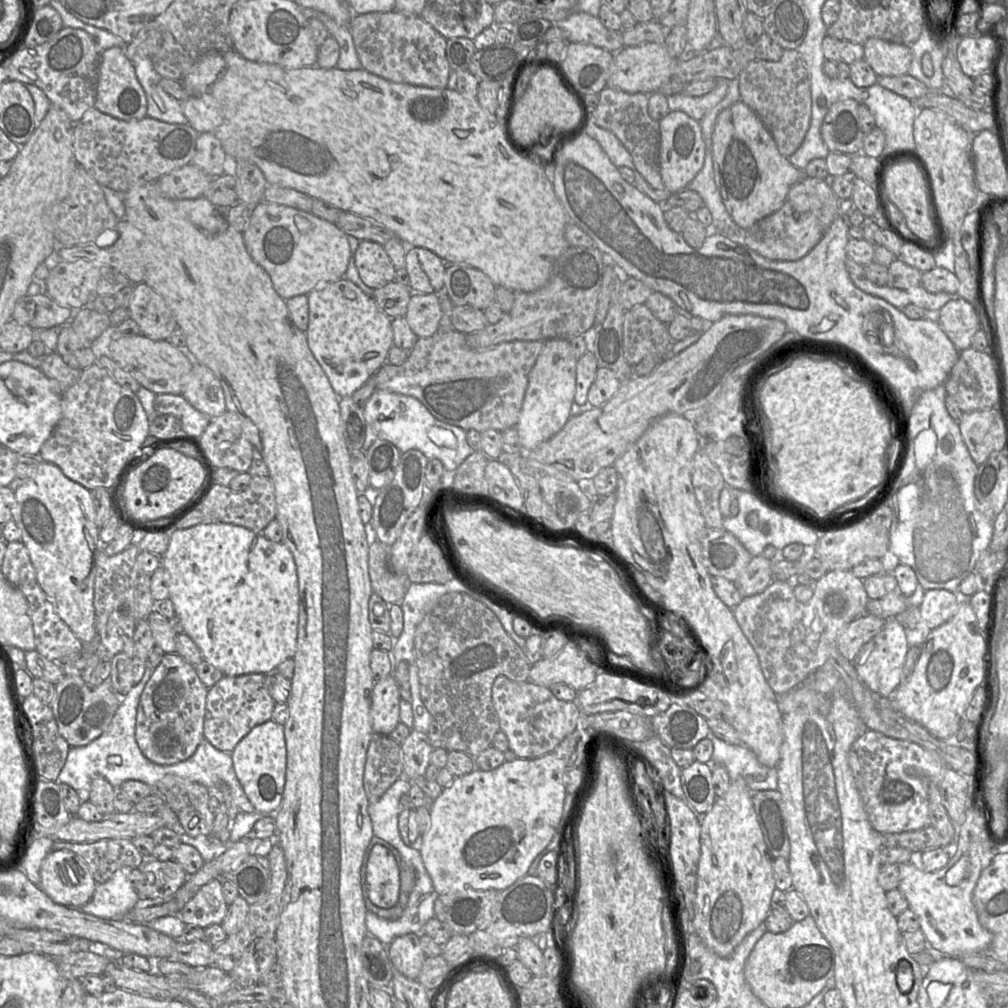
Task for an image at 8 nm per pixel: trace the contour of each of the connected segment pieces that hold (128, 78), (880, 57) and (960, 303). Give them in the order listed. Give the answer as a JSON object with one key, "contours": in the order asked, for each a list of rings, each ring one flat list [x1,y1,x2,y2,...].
{"contours":[[[112,47,100,55,99,78,94,105,102,113,120,120,141,120,147,116,147,97,139,83,133,62,124,54,124,47]],[[869,38,864,44,864,60,878,76,900,76,908,73,913,54,910,46,880,38]],[[960,297,940,309,938,323,959,352,970,348,972,337,982,329,976,307]]]}

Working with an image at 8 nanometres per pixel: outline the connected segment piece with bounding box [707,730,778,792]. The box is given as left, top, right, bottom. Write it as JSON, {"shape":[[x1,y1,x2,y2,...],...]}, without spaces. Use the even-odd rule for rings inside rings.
{"shape":[[710,730,708,737,713,743,713,763,721,763,731,779,743,778,751,792,777,790,777,767,767,767,744,744,733,745,717,738]]}

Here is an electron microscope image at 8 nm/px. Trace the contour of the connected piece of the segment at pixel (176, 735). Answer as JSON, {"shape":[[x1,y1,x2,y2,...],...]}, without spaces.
{"shape":[[165,653,146,683,136,713,135,739,150,761,173,765,190,758,204,739,204,718,208,689,192,664,177,653]]}

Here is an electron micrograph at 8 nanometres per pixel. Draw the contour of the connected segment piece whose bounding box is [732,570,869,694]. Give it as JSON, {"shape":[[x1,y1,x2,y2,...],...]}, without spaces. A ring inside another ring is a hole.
{"shape":[[834,570,828,571,816,580,814,594,807,603,796,599,793,593,793,581,777,580,772,581,763,592,744,597,732,611,759,658,767,683,776,694,784,694,826,664,831,648,837,646,837,639,845,628,867,613,868,601,869,597,863,580,857,578,849,570]]}

